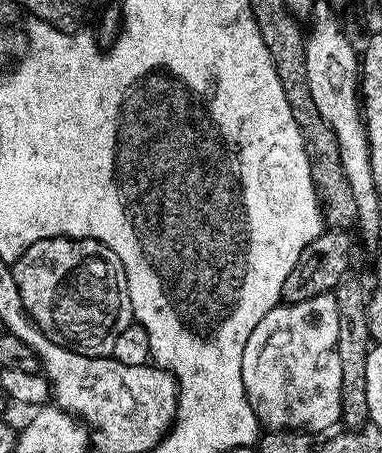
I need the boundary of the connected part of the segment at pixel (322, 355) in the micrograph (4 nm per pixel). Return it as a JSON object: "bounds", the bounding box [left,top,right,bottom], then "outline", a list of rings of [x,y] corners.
{"bounds":[242,294,341,432],"outline":[[[333,294],[317,295],[299,303],[283,302],[273,307],[252,329],[248,345],[244,345],[242,380],[246,400],[252,405],[259,424],[271,431],[329,432],[335,422],[341,420],[340,409],[340,357],[336,357],[336,329],[338,314]]]}

